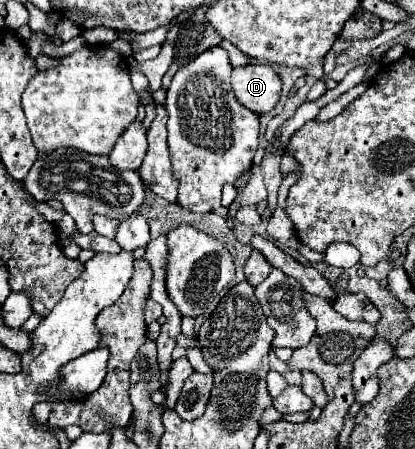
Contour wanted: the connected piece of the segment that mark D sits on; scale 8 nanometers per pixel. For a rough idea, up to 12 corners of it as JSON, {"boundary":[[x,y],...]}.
{"boundary":[[269,64],[233,68],[231,90],[261,114],[277,104],[281,80]]}

